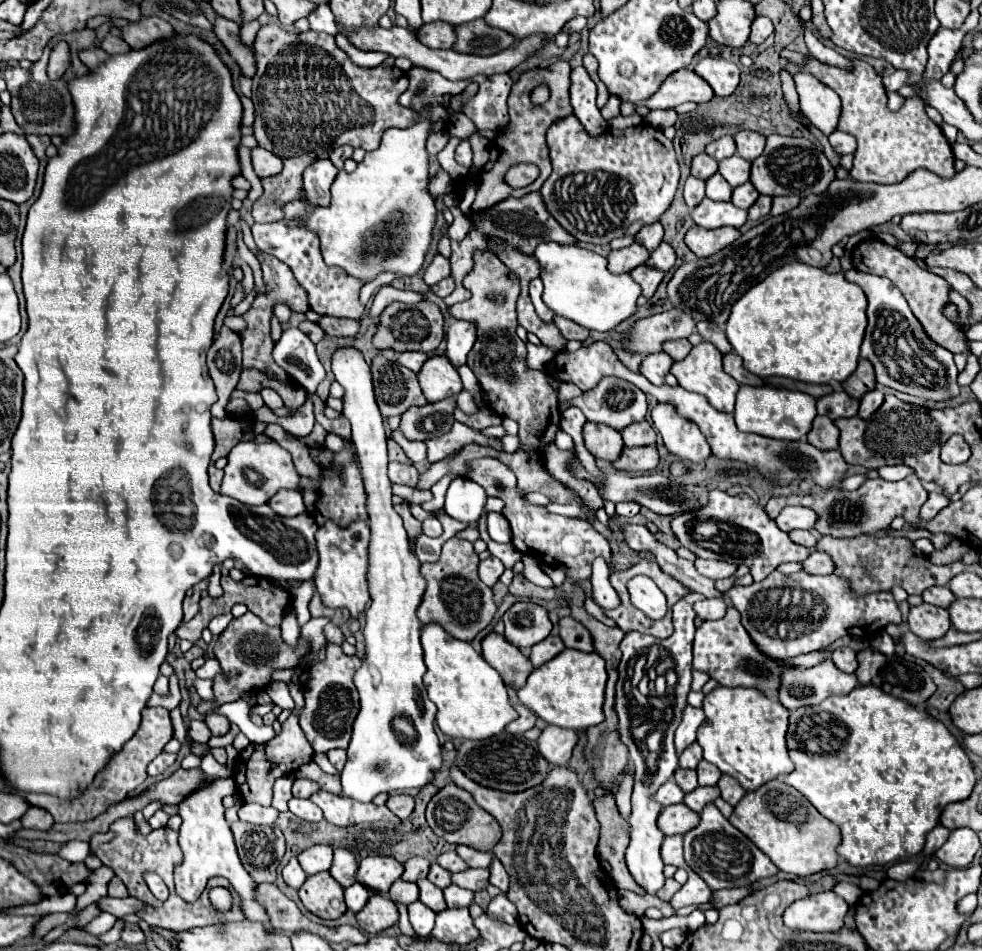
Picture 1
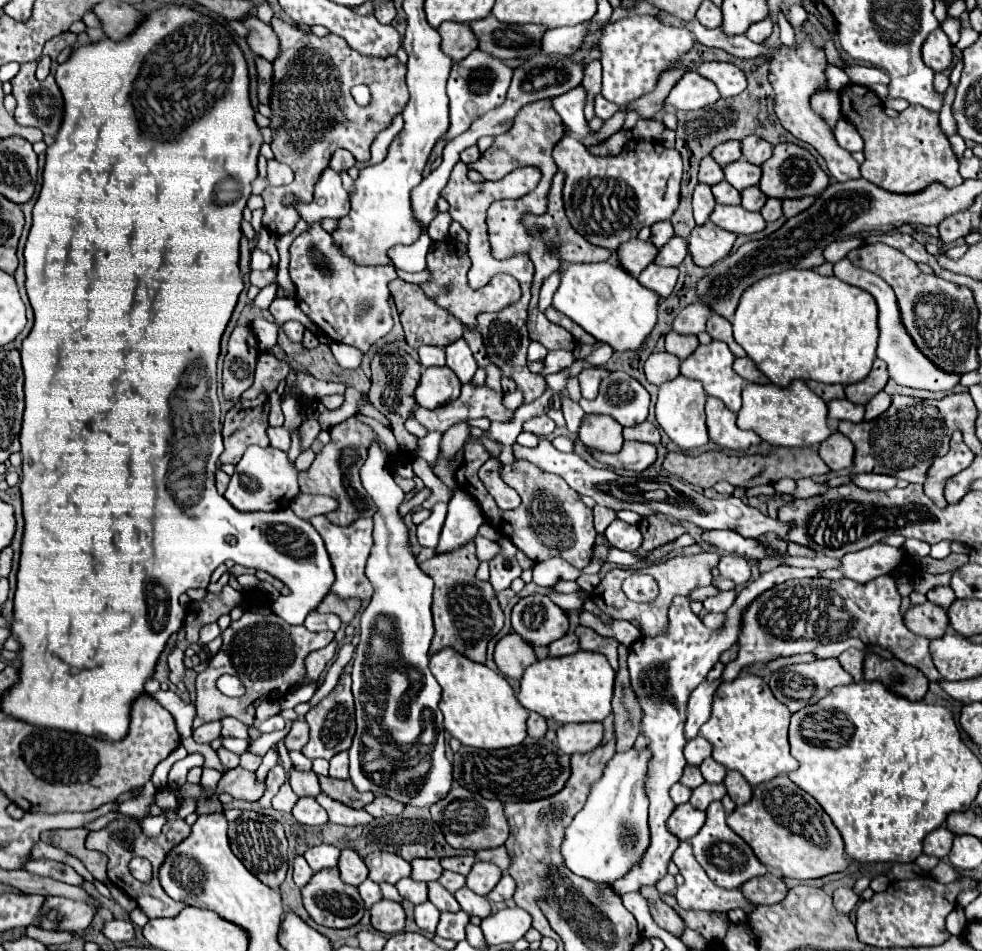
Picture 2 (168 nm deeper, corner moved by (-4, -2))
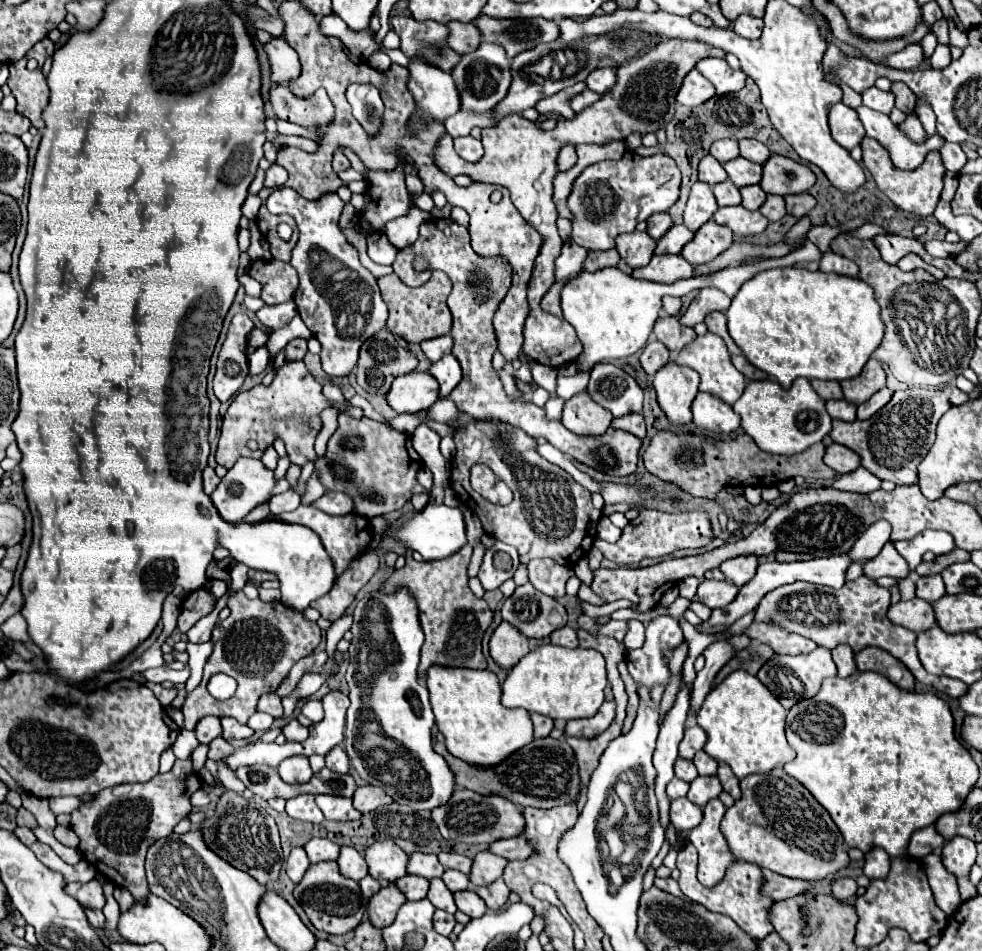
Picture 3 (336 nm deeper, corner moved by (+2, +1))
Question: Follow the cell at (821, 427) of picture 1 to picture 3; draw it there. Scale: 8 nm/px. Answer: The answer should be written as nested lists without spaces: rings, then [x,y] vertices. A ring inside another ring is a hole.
[[[832,443],[826,449],[824,463],[828,467],[832,467],[838,475],[844,475],[844,473],[852,473],[852,471],[856,471],[860,467],[860,457],[854,451],[850,451],[850,449],[846,449],[846,447],[838,445],[838,443]]]

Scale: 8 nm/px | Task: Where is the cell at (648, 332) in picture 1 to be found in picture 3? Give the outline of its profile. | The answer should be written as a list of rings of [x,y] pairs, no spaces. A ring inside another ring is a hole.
[[[704,287],[698,297],[690,303],[686,313],[680,317],[680,323],[686,327],[694,327],[696,323],[704,321],[704,317],[712,311],[726,311],[730,307],[730,297],[714,287]]]

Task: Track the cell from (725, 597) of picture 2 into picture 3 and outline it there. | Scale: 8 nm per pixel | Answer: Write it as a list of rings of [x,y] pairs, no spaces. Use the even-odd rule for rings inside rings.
[[[704,579],[698,585],[698,599],[708,605],[710,609],[714,607],[726,607],[732,603],[738,595],[738,587],[730,581],[708,581]]]

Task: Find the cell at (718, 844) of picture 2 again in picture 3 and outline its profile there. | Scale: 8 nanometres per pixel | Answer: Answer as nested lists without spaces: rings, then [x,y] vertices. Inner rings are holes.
[[[720,799],[708,801],[704,807],[702,823],[690,831],[688,839],[698,849],[698,881],[704,887],[714,887],[724,879],[726,869],[730,867],[732,853],[728,851],[728,843],[720,833],[720,821],[726,813],[726,807]]]

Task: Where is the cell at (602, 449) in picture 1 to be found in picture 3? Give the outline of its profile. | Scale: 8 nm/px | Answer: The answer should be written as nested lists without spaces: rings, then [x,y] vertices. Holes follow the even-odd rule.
[[[582,391],[570,397],[564,405],[562,423],[578,435],[602,435],[610,427],[612,415],[604,411],[598,403],[592,401],[592,397]]]

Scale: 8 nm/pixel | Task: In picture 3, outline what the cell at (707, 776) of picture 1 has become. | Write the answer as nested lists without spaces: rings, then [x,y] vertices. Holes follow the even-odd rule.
[[[698,751],[692,761],[694,761],[694,765],[696,765],[696,769],[698,769],[700,775],[716,775],[718,763],[710,755],[706,755],[704,751]]]

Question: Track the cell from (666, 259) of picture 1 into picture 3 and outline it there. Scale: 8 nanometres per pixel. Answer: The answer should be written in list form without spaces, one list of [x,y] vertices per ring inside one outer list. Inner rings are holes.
[[[674,225],[656,245],[656,255],[678,255],[686,243],[690,243],[694,237],[694,233],[686,227],[686,225]]]

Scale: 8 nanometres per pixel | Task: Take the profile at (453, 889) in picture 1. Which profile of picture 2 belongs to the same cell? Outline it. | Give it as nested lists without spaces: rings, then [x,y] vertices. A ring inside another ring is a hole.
[[[460,888],[458,892],[454,892],[454,898],[458,900],[460,908],[464,912],[468,912],[470,916],[486,918],[490,914],[490,902],[488,902],[488,898],[478,896],[472,890],[468,890],[468,888]]]

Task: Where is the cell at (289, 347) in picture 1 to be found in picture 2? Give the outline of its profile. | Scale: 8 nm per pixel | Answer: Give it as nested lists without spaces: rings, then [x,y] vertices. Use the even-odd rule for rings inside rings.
[[[290,320],[290,322],[286,322],[286,324],[282,326],[282,330],[286,332],[286,336],[288,336],[292,342],[296,342],[296,344],[302,344],[304,326],[302,326],[300,322],[294,322],[294,320]]]

